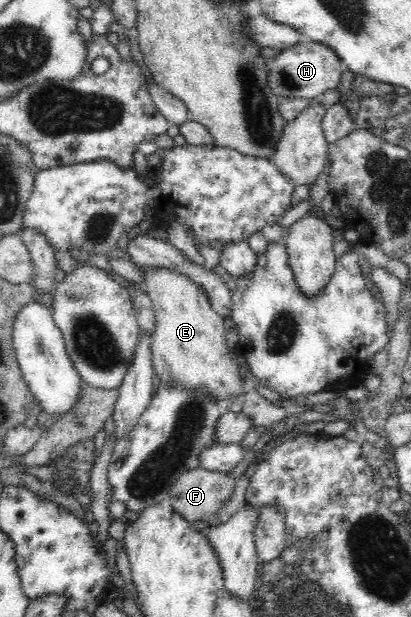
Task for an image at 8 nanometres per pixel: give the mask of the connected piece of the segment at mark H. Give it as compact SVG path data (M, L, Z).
M301 38L298 43L282 49L272 60L268 58L264 70L266 70L266 86L278 96L278 99L302 98L315 101L319 100L328 89L336 89L342 76L343 65L326 44Z

